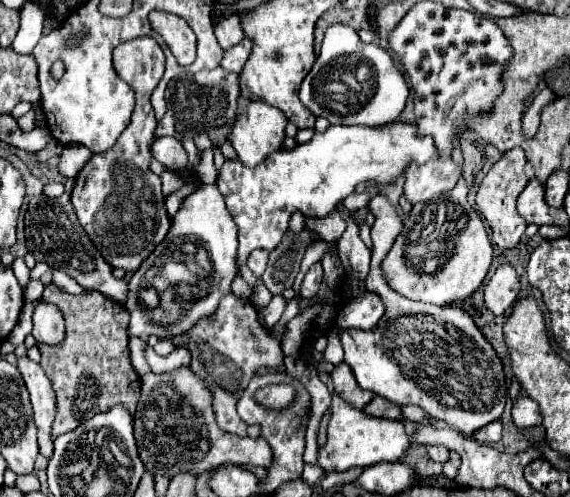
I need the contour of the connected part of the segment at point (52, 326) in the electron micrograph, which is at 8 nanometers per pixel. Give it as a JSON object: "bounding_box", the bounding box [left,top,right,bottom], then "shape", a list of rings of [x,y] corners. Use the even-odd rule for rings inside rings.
{"bounding_box":[32,302,64,344],"shape":[[[40,302],[34,310],[32,336],[44,344],[60,344],[64,340],[64,318],[56,304]]]}

